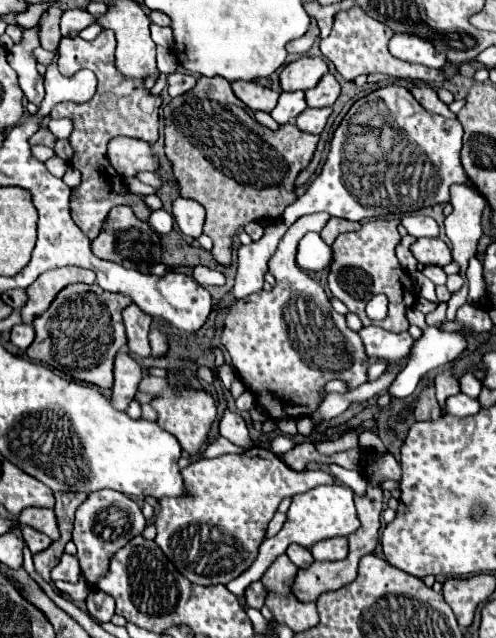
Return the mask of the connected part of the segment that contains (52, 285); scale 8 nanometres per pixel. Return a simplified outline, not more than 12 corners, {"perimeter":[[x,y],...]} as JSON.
{"perimeter":[[54,268],[28,286],[20,310],[30,322],[48,310],[56,294],[76,282],[94,284],[84,268]]}

